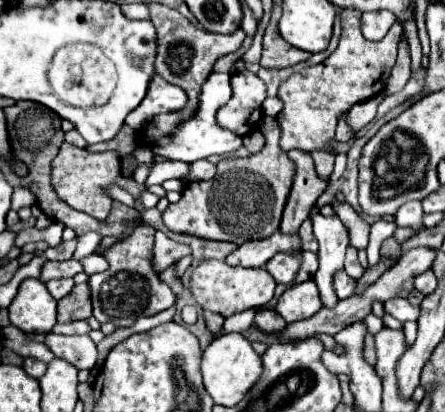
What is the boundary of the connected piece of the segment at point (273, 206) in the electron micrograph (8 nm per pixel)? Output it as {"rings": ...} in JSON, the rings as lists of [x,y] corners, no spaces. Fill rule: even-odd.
{"rings":[[[263,117],[259,127],[267,139],[265,149],[245,159],[223,159],[217,163],[215,179],[187,183],[179,203],[169,205],[163,213],[163,223],[169,231],[243,245],[251,239],[265,239],[279,229],[283,207],[291,191],[295,165],[279,147],[277,119]]]}

